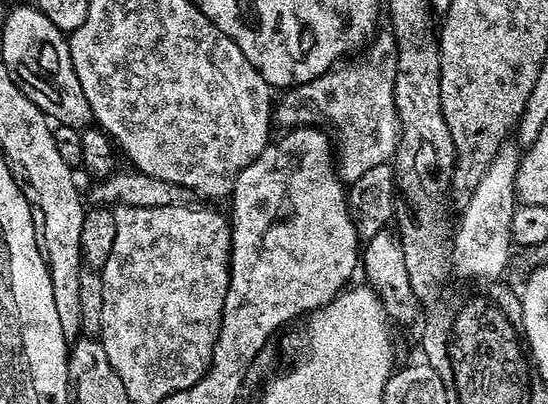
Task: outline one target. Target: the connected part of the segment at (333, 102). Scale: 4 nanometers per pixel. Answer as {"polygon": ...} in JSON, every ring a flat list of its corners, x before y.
{"polygon":[[380,29,375,37,370,39,369,45,362,51,361,57,363,59,353,63,352,66,336,65,334,68,326,70,320,78,300,82,298,86,290,87,284,93,287,95,280,102,278,99,273,106,273,122,276,127,313,126,330,131,333,135,333,150,337,155,339,177,347,184,356,182,359,177,365,175,365,172,377,165,390,163,393,159,391,157,397,154,401,146,399,112,395,107,395,77,399,60,395,35,390,29]]}

